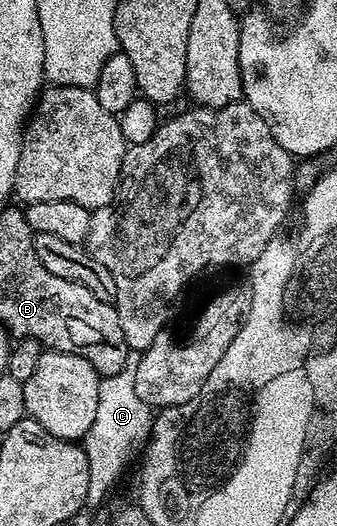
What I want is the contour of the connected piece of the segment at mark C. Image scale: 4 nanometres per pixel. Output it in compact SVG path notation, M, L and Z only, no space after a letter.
M131 349L125 358L125 366L116 375L103 377L100 381L100 393L97 398L95 421L83 437L82 445L85 457L88 458L88 494L86 505L89 509L98 507L106 498L108 492L121 474L126 460L129 458L136 443L149 439L153 424L153 409L142 402L135 392L133 377L139 366L142 352Z

